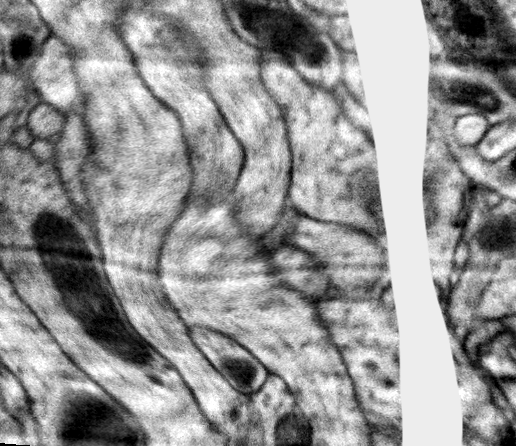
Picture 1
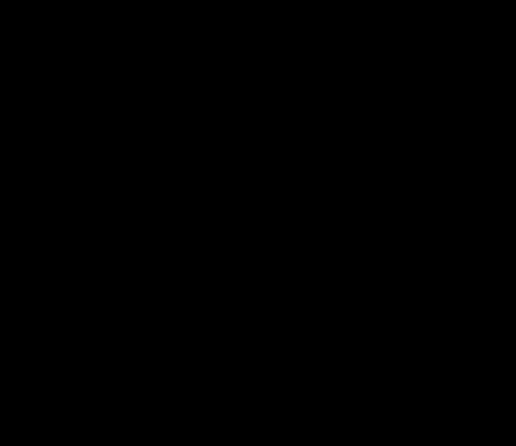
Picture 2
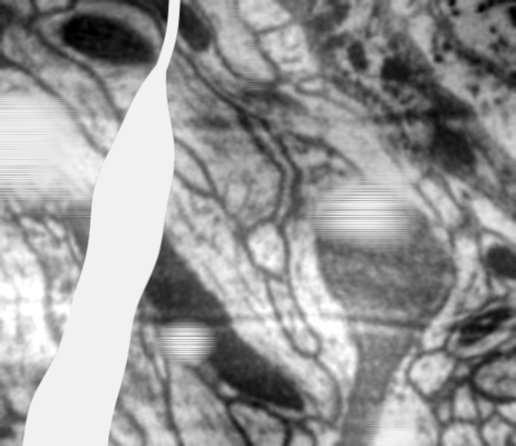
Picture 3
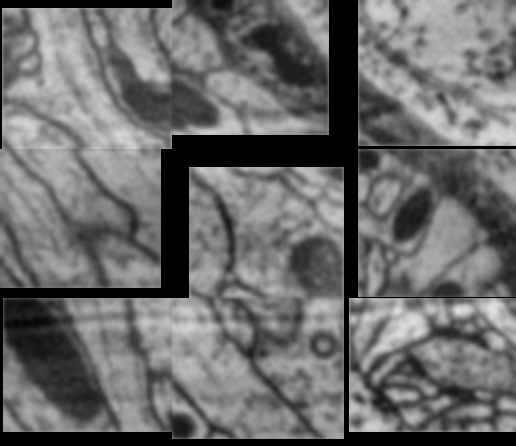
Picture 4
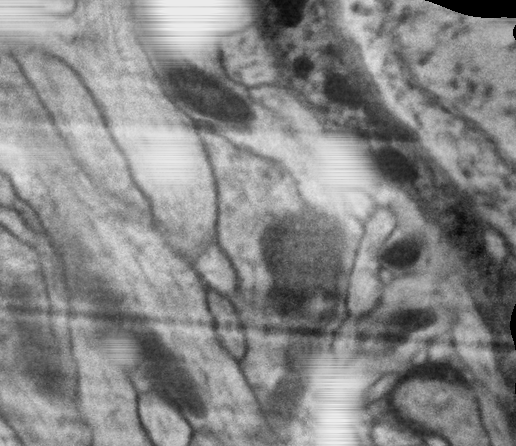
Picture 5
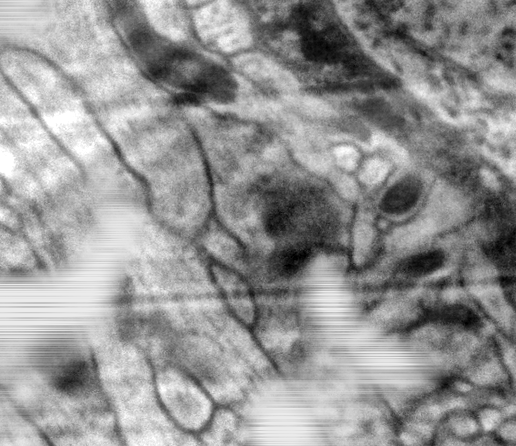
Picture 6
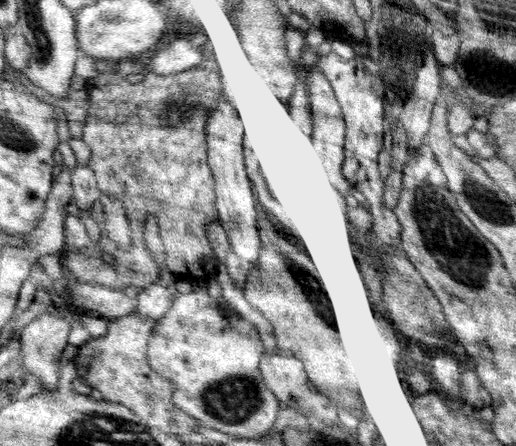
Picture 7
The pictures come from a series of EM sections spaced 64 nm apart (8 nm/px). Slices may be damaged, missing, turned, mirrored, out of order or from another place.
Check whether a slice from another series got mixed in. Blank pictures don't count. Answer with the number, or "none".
7

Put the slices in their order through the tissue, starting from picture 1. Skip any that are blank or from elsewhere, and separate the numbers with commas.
1, 4, 6, 5, 3

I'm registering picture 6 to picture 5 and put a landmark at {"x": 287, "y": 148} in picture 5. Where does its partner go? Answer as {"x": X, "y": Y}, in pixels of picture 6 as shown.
{"x": 272, "y": 110}

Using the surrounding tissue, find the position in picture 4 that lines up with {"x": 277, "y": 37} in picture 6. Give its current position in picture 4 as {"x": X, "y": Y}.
{"x": 245, "y": 57}

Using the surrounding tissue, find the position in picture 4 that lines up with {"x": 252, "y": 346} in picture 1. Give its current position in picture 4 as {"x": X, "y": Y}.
{"x": 198, "y": 397}

